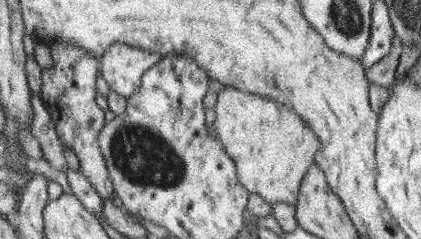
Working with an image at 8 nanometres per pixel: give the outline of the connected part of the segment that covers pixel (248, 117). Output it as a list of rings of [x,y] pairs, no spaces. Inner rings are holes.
[[[226,85],[218,93],[214,127],[226,154],[234,160],[238,181],[264,201],[294,206],[306,171],[315,165],[321,143],[296,111],[268,97]]]

